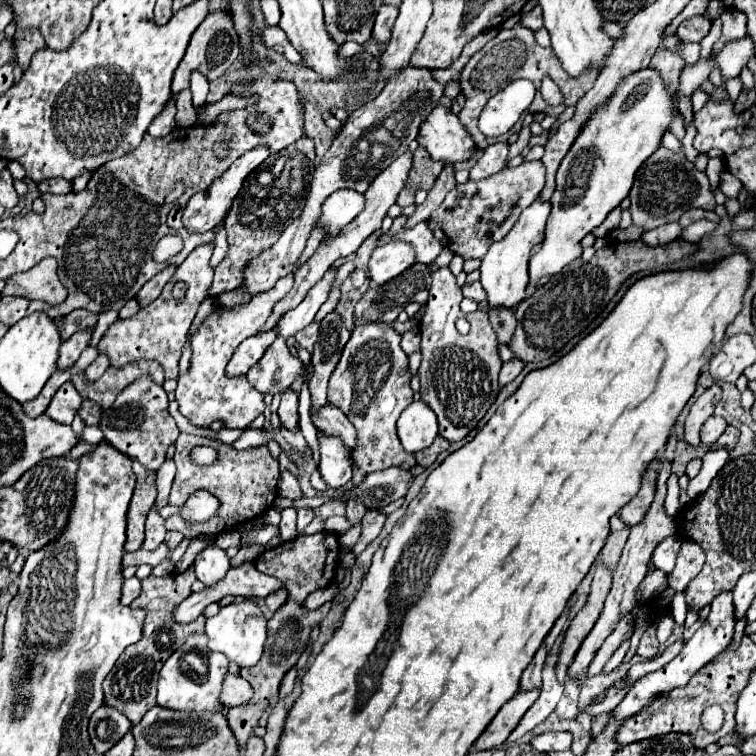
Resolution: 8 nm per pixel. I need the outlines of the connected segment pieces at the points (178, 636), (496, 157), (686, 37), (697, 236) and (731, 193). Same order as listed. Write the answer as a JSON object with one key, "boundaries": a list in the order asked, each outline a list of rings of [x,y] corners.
{"boundaries":[[[[193,567],[187,569],[185,573],[171,573],[169,577],[149,575],[147,579],[143,579],[141,595],[131,603],[133,609],[143,609],[147,613],[143,625],[143,637],[135,645],[127,647],[123,655],[117,659],[113,671],[103,681],[103,691],[105,691],[105,703],[127,715],[127,719],[133,725],[141,721],[143,713],[147,713],[147,709],[155,705],[155,685],[159,669],[163,667],[163,659],[171,657],[171,653],[179,649],[191,633],[205,633],[205,619],[179,625],[171,617],[175,607],[191,595],[191,585],[195,579],[197,577],[193,573]]],[[[495,143],[489,145],[485,149],[485,153],[481,155],[481,159],[473,165],[473,169],[469,171],[469,179],[471,181],[481,181],[493,173],[499,173],[501,169],[505,169],[505,159],[507,159],[507,151],[509,151],[509,143]]],[[[697,15],[697,17],[691,17],[687,21],[683,21],[677,29],[677,35],[683,39],[683,41],[701,41],[711,29],[711,19],[705,17],[705,15]]],[[[701,219],[683,229],[680,237],[690,243],[697,243],[704,235],[712,233],[716,227],[717,223]]],[[[723,170],[720,175],[719,184],[721,191],[727,198],[737,199],[742,184],[735,176],[727,170]]]]}

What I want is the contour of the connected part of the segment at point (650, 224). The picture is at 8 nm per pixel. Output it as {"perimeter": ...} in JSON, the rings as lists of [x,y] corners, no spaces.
{"perimeter":[[[659,147],[641,167],[639,173],[635,173],[633,189],[629,193],[631,199],[631,217],[633,225],[639,225],[643,229],[655,229],[665,223],[677,221],[689,207],[703,207],[703,209],[715,209],[715,199],[709,187],[709,179],[703,171],[695,169],[691,161],[685,159],[681,153],[673,153],[665,147]]]}

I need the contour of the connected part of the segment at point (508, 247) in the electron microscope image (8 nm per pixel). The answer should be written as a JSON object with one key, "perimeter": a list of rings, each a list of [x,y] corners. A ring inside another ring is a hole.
{"perimeter":[[[537,199],[527,209],[523,209],[519,221],[501,241],[491,243],[487,255],[481,261],[481,283],[483,283],[483,289],[487,291],[487,301],[491,307],[505,305],[505,307],[513,309],[515,305],[519,305],[523,301],[525,285],[529,281],[529,275],[527,275],[529,253],[531,253],[533,245],[543,243],[545,225],[547,225],[549,215],[551,215],[551,203]]]}

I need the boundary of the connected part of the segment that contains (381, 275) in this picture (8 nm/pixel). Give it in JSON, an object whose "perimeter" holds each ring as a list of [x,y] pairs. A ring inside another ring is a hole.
{"perimeter":[[[387,243],[383,247],[377,247],[371,253],[369,259],[369,277],[371,285],[383,285],[389,279],[397,277],[405,269],[409,269],[415,263],[415,253],[405,243]]]}

